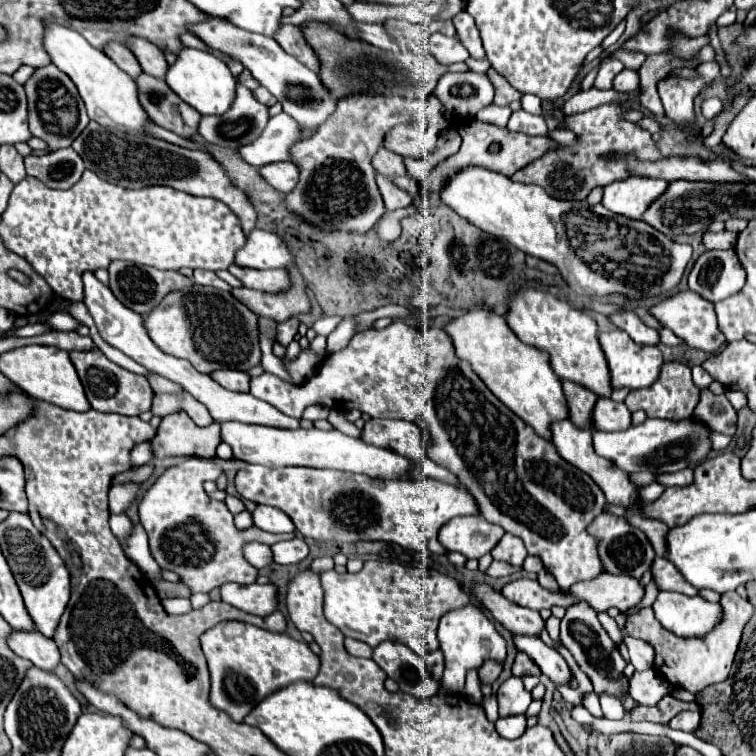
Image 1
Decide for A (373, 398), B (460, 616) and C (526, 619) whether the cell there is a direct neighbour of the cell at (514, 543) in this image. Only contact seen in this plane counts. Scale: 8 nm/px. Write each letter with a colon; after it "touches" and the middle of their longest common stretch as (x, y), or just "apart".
A: touches (520, 538)
B: apart
C: apart

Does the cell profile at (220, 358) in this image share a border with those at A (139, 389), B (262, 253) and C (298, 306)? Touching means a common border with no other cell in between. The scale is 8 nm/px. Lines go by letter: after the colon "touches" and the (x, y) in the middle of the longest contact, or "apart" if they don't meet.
A: apart
B: apart
C: touches (244, 304)

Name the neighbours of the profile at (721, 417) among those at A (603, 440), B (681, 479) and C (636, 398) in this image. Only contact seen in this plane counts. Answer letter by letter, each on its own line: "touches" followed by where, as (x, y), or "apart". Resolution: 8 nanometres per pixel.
A: touches (702, 423)
B: apart
C: touches (696, 403)

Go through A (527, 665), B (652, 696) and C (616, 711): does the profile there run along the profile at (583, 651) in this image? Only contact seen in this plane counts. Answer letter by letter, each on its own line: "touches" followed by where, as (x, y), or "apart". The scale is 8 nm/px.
A: apart
B: touches (631, 694)
C: touches (617, 699)

